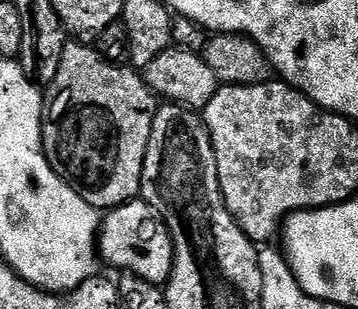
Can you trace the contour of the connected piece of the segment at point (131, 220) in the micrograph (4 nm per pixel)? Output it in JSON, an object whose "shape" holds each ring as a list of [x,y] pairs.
{"shape":[[[135,199],[127,205],[109,210],[101,218],[98,235],[98,252],[101,260],[114,269],[144,279],[153,285],[165,286],[174,266],[174,244],[166,224],[144,200]]]}

